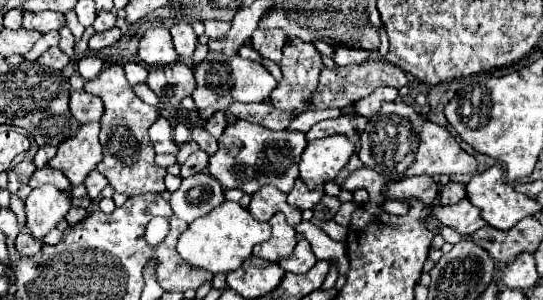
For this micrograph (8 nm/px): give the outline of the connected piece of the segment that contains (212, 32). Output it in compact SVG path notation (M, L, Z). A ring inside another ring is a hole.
M205 20L203 22L205 24L205 34L209 36L209 38L223 38L223 34L229 30L229 22L221 22L221 20Z

